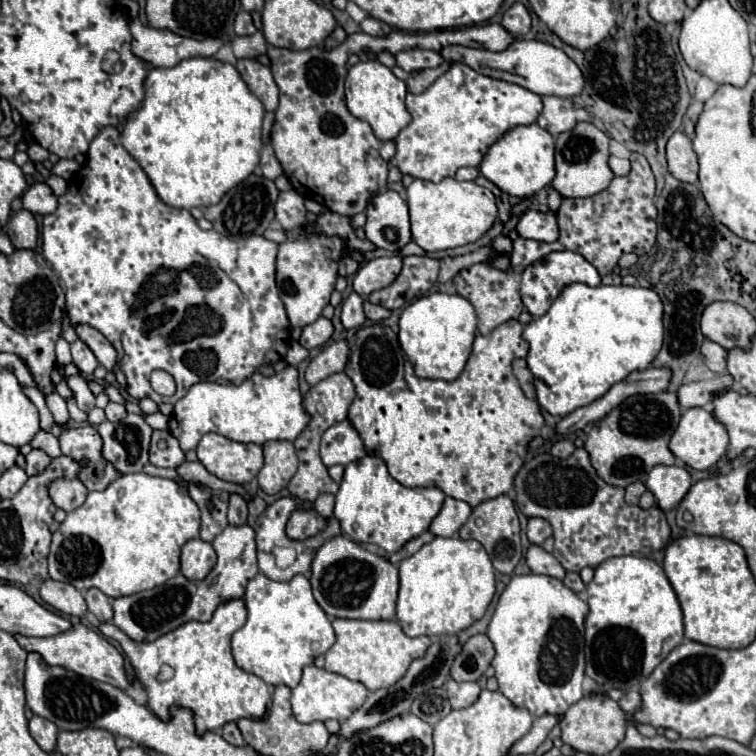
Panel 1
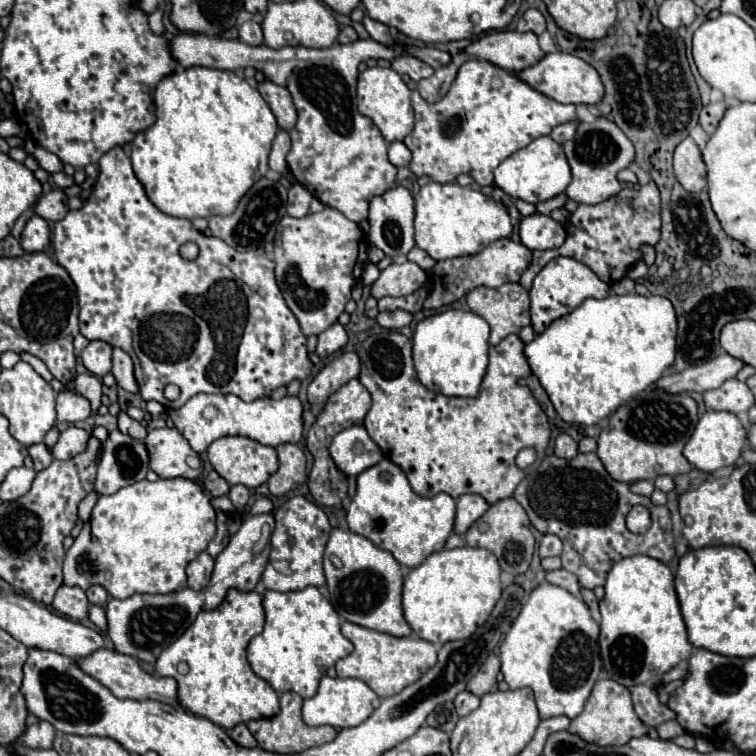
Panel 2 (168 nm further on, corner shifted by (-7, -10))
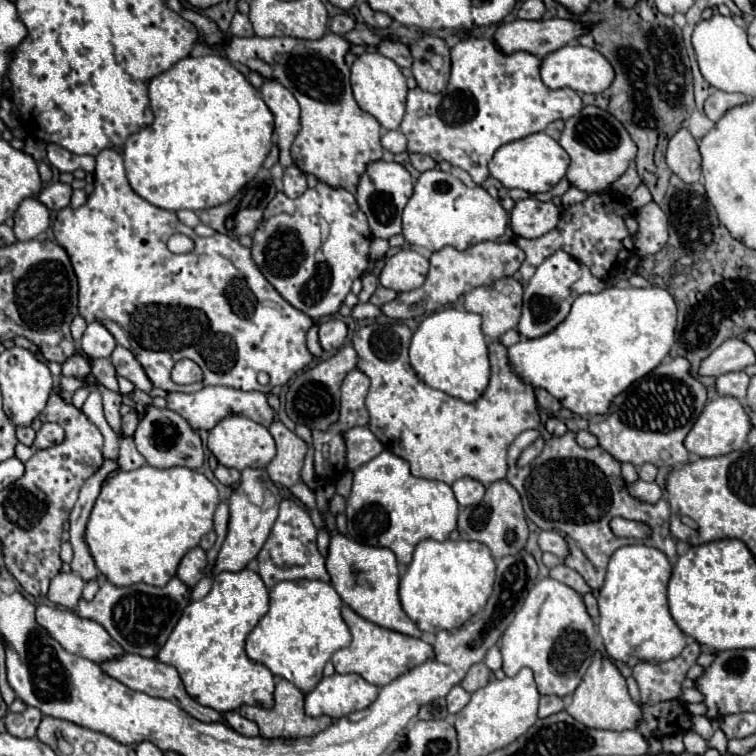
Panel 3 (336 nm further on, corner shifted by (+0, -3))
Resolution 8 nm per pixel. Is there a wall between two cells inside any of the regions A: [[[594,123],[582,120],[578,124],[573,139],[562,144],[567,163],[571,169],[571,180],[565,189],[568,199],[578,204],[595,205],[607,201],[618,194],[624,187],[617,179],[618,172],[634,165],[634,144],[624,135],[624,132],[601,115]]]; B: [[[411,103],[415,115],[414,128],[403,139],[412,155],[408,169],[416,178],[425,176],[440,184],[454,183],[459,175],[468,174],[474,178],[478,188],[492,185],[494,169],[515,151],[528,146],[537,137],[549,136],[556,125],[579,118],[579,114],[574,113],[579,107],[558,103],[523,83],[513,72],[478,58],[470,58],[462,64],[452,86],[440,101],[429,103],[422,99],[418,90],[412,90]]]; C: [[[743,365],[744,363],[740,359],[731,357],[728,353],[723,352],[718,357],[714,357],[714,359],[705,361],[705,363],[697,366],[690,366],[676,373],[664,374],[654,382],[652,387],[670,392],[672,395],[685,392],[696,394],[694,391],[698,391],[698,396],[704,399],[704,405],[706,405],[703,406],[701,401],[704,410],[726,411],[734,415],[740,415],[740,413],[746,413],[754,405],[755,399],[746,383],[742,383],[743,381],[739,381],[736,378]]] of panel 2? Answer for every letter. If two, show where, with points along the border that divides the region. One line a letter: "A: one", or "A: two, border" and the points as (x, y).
A: one
B: one
C: two, border (735, 378), (727, 378), (715, 388), (708, 389), (700, 395)

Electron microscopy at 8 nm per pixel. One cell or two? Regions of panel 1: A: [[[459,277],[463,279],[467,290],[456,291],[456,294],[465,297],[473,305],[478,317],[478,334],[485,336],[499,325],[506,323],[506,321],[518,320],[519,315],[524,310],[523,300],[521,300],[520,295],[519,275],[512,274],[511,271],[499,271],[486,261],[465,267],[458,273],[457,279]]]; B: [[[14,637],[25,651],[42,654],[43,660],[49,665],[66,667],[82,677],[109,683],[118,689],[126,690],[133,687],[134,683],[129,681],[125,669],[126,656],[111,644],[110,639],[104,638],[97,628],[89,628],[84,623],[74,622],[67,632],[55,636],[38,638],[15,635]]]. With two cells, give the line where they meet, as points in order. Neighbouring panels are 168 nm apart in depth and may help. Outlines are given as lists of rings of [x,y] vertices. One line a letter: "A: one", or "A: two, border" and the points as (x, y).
A: one
B: one

